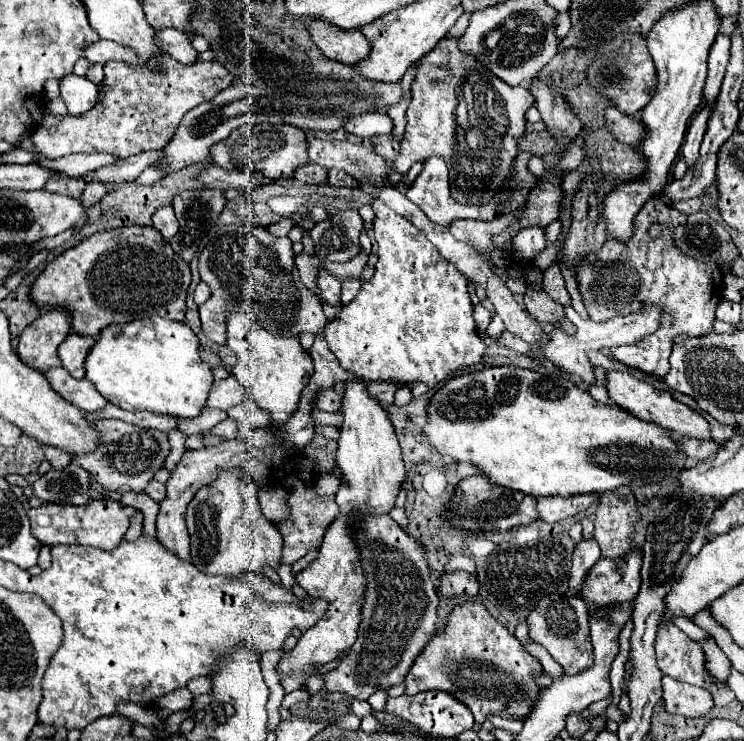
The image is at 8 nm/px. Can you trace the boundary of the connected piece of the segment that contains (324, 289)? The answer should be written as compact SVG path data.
M319 267L315 281L317 281L317 287L321 289L323 301L327 301L331 305L337 305L339 295L341 295L341 281L335 275L331 275L325 267Z

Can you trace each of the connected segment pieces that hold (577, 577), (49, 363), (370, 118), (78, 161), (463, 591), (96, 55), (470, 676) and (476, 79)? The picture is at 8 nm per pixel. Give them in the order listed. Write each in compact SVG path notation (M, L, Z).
M595 539L591 541L581 541L575 551L573 551L573 565L571 565L571 579L569 579L569 589L573 593L581 593L581 587L585 583L585 577L589 573L589 569L599 561L601 557L601 549L597 545Z
M67 309L43 311L41 317L23 329L17 353L27 365L35 367L37 371L59 367L61 359L57 355L57 347L69 335L69 331L71 313Z
M367 113L353 117L345 123L345 131L359 135L359 137L375 137L375 135L389 135L393 121L387 113Z
M108 153L94 154L72 154L59 159L41 159L39 163L44 167L49 167L57 171L64 172L70 177L83 176L89 171L99 169L105 165L111 165L119 158Z
M453 571L453 573L443 573L441 575L441 585L439 593L445 599L457 597L457 595L477 595L479 593L479 581L475 575L465 573L465 571Z
M99 39L95 43L85 45L81 53L89 63L107 63L107 61L135 61L135 53L131 49L121 49L121 45L115 45L115 41Z
M463 603L451 611L445 631L437 633L431 639L431 645L427 645L427 649L415 659L411 673L407 673L405 693L417 695L417 693L429 691L429 689L447 691L471 709L477 723L483 723L485 717L491 713L507 713L507 715L523 721L523 717L527 717L527 713L531 711L531 705L535 705L537 695L541 691L541 685L535 681L537 673L543 673L543 667L539 665L539 661L533 655L529 655L525 651L525 647L519 643L519 639L505 629L505 625L501 625L497 619L493 619L481 603Z
M443 39L431 53L427 53L427 57L421 59L411 95L413 97L407 107L407 127L401 139L399 157L393 161L393 171L409 171L413 163L425 161L431 155L439 155L449 167L451 197L463 205L487 203L499 193L499 189L503 189L509 177L511 163L517 155L517 139L525 133L525 113L535 103L529 89L521 85L511 87L499 81L499 77L495 77L489 69L483 69L483 65L477 67L475 61L463 61L457 39Z

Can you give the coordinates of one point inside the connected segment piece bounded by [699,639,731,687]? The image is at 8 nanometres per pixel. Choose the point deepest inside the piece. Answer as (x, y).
(718, 665)

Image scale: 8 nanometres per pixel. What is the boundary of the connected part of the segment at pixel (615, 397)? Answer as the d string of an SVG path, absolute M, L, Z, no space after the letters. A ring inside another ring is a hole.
M619 371L605 373L605 389L613 403L623 405L623 409L631 409L631 413L635 413L637 417L643 417L643 421L655 421L657 425L663 425L665 429L671 429L673 433L683 435L683 437L711 439L709 423L699 413L691 411L691 407L673 399L671 393L665 389L655 389L651 383L645 383L629 373L619 373Z

